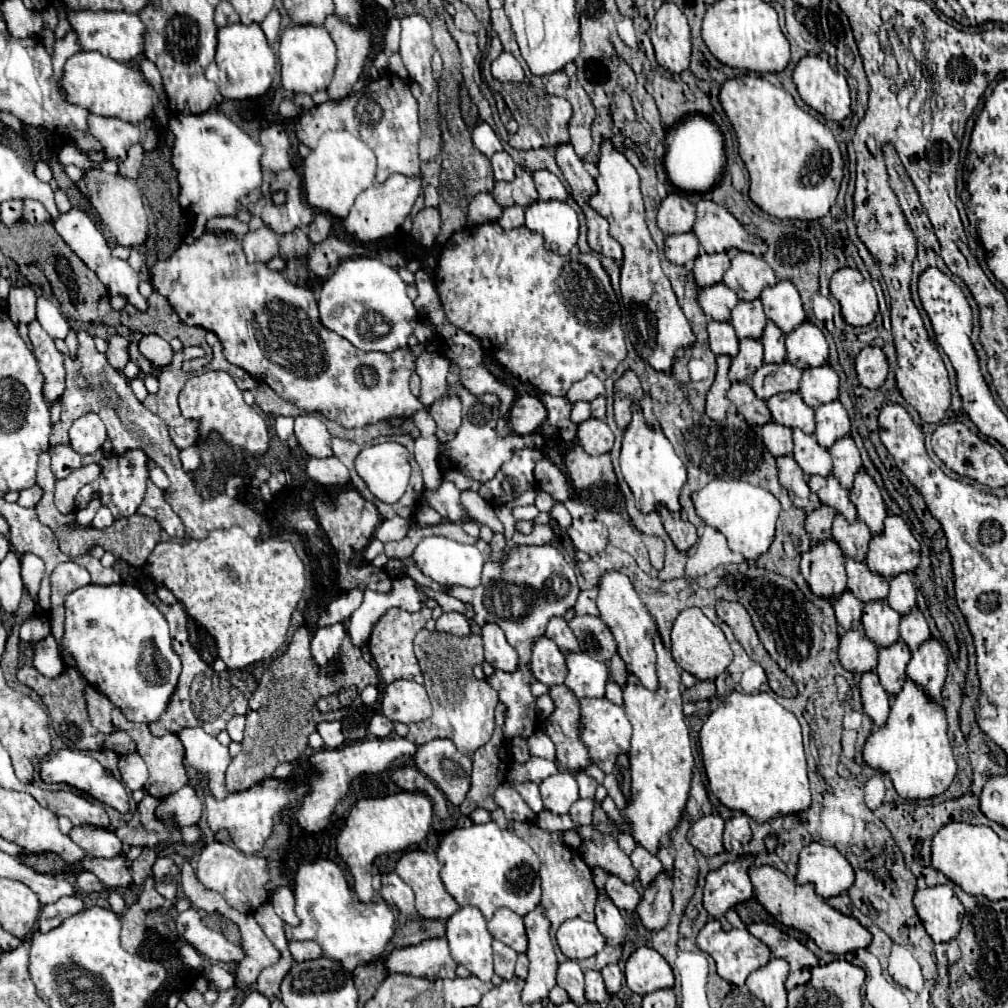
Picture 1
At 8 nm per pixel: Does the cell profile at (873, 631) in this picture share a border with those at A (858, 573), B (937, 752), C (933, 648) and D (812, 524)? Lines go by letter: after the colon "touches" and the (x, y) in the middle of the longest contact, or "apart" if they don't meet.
A: touches (874, 600)
B: apart
C: apart
D: apart

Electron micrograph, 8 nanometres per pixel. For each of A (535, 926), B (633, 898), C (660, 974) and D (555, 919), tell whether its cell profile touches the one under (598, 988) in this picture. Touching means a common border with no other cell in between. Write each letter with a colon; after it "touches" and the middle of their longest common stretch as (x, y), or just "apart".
A: apart
B: apart
C: apart
D: apart

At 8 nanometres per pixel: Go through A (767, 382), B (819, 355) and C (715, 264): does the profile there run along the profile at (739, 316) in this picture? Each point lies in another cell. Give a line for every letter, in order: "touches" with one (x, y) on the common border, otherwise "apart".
A: apart
B: apart
C: apart

